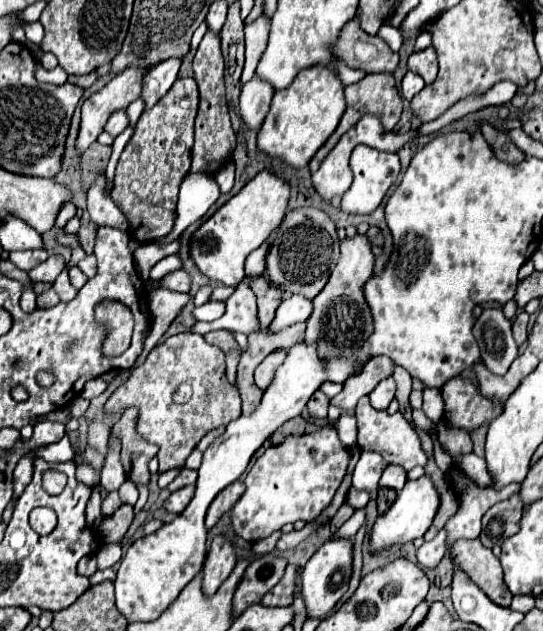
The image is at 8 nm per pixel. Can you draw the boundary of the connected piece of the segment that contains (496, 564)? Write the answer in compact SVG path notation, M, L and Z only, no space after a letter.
M480 539L454 541L454 545L450 545L450 557L456 567L472 577L472 581L490 597L490 601L500 607L510 607L512 593L502 581L500 561L480 543Z

